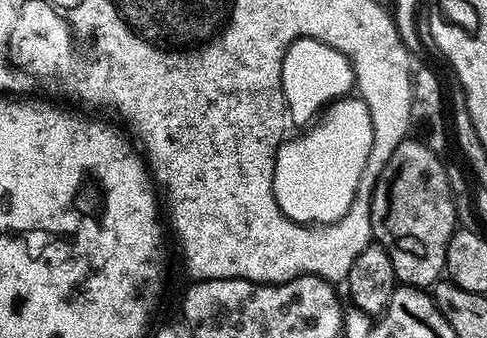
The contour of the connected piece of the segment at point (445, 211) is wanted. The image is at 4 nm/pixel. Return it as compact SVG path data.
M406 139L395 147L395 155L383 167L373 189L371 207L371 227L373 241L385 248L391 259L391 267L395 267L395 275L401 285L411 285L414 289L428 290L437 281L442 280L447 259L447 243L451 243L451 235L457 232L459 222L457 208L453 202L453 188L449 182L447 165L437 158L438 150L430 147L424 140Z

